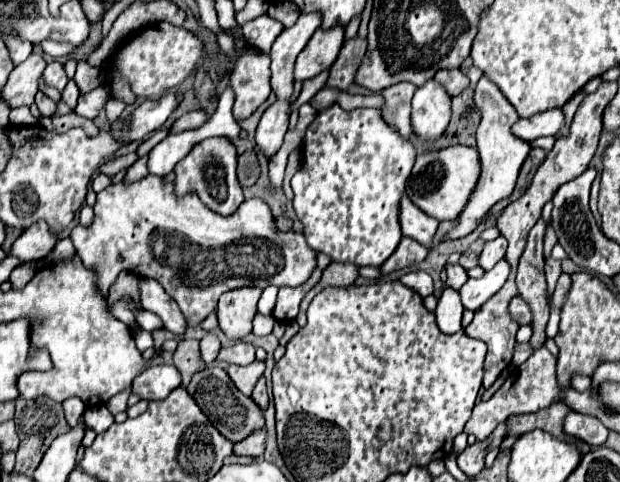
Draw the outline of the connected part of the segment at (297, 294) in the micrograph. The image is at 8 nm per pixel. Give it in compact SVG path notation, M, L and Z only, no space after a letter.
M315 269L307 283L299 285L299 287L281 287L279 293L277 293L277 303L275 303L275 309L273 309L273 317L281 323L295 321L301 299L305 297L305 293L311 287L315 287L319 283L319 279L321 279L321 269Z

